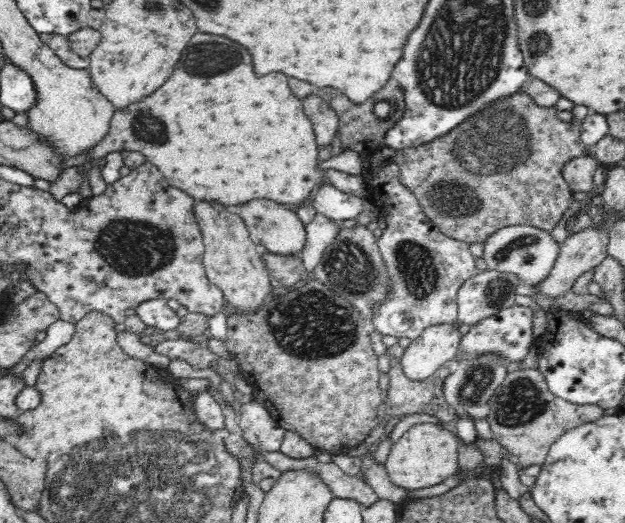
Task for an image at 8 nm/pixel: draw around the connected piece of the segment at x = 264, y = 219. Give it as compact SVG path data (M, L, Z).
M254 200L240 206L240 217L246 220L249 234L253 242L262 250L276 255L299 255L306 245L306 231L304 223L296 212L284 208L281 204L270 200Z

